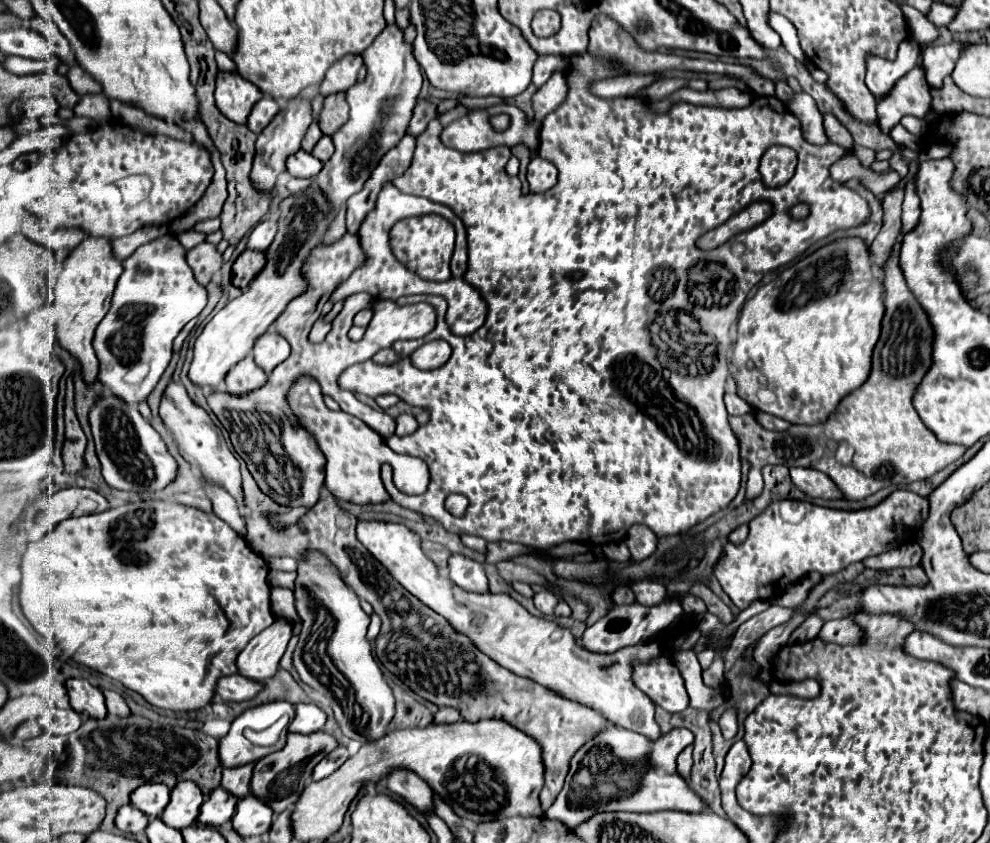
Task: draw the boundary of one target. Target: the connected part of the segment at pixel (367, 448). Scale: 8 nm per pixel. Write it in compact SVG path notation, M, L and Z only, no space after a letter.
M303 374L295 384L291 384L287 392L287 404L297 418L297 422L317 440L321 452L325 454L325 488L337 498L347 500L359 506L365 504L379 504L391 500L389 492L383 488L379 468L383 462L391 464L395 470L395 484L405 494L421 494L427 488L429 482L429 470L427 464L413 456L403 456L393 452L385 438L373 432L367 424L363 424L359 418L347 414L347 412L333 412L325 406L321 388L315 378Z

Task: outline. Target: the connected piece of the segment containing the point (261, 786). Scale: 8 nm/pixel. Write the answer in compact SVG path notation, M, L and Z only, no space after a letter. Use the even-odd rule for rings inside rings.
M313 732L307 736L301 734L287 734L287 742L281 750L265 756L263 760L255 762L253 766L253 778L251 778L251 792L263 800L275 814L283 810L291 810L301 796L307 782L311 782L313 766L327 756L337 746L335 738L325 732Z

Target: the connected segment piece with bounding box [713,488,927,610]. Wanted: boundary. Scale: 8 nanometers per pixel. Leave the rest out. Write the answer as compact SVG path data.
M903 488L889 494L877 506L863 510L833 510L833 508L815 506L811 502L805 502L805 506L807 506L805 518L799 524L789 524L779 516L779 504L775 502L755 520L751 520L749 536L745 542L737 546L733 546L731 542L725 545L721 557L714 566L713 575L727 592L727 596L733 600L733 604L739 606L739 610L745 610L753 600L767 600L769 594L779 594L779 588L783 590L783 586L789 586L791 582L803 578L809 572L839 572L853 562L861 562L863 558L877 556L881 552L897 548L901 546L903 540L897 538L893 526L903 524L919 528L927 516L927 498L921 498L915 492Z

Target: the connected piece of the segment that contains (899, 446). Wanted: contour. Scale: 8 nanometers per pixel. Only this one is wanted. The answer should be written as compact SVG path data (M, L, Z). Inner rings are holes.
M901 244L893 248L893 256L885 268L883 332L873 348L873 364L867 382L849 392L839 402L837 410L821 424L791 426L787 432L769 432L757 424L755 414L729 418L731 430L739 436L741 458L751 462L745 500L753 500L761 494L764 480L759 470L765 464L815 468L825 472L847 500L861 500L889 484L905 486L915 480L925 480L955 462L967 450L959 444L939 442L935 434L925 428L911 404L915 386L931 366L933 334L923 308L905 284L899 268L899 248Z

